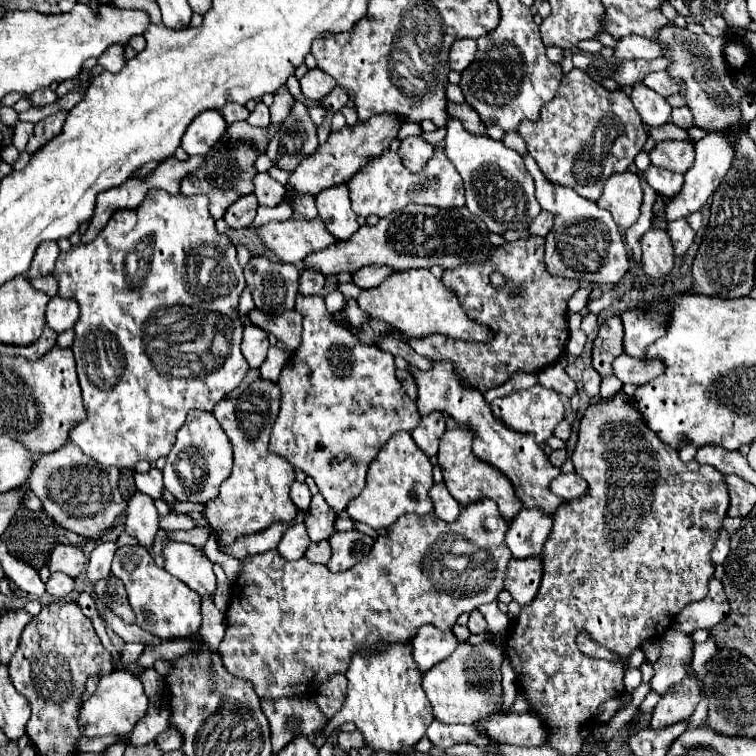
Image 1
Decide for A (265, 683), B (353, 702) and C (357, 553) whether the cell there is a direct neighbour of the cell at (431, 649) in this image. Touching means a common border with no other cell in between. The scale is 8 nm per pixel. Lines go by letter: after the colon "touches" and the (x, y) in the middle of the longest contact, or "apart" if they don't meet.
A: touches (429, 624)
B: touches (414, 659)
C: apart

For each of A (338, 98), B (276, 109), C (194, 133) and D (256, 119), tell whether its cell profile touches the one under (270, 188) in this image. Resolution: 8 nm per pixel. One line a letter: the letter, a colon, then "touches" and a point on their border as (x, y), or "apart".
A: apart
B: apart
C: apart
D: apart

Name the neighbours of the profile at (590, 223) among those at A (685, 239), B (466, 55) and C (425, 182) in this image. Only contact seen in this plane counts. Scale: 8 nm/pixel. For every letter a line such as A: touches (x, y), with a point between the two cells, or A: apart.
A: apart
B: apart
C: apart

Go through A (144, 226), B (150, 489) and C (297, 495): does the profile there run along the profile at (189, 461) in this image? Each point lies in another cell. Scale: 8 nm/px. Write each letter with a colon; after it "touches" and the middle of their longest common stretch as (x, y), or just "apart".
A: touches (182, 425)
B: touches (162, 478)
C: apart

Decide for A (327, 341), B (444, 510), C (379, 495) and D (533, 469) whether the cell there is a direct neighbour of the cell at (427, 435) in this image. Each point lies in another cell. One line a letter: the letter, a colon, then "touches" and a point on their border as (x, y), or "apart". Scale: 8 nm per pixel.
A: touches (416, 425)
B: apart
C: touches (418, 445)
D: touches (436, 410)

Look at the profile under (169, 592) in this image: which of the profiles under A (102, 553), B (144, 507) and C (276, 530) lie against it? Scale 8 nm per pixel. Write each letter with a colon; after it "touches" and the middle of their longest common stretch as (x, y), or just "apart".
A: touches (112, 559)
B: touches (145, 549)
C: apart

